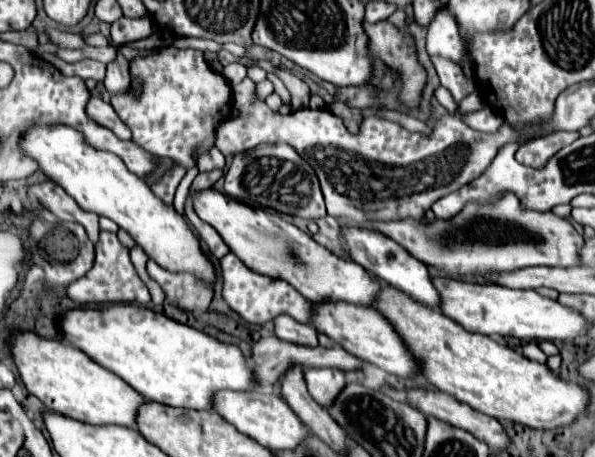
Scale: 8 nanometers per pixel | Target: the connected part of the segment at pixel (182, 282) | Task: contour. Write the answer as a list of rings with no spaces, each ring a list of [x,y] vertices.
[[[155,260],[147,262],[147,272],[165,290],[171,302],[179,304],[187,312],[193,308],[207,310],[213,298],[213,288],[209,282],[197,278],[195,274],[173,274],[169,270],[163,270]]]

